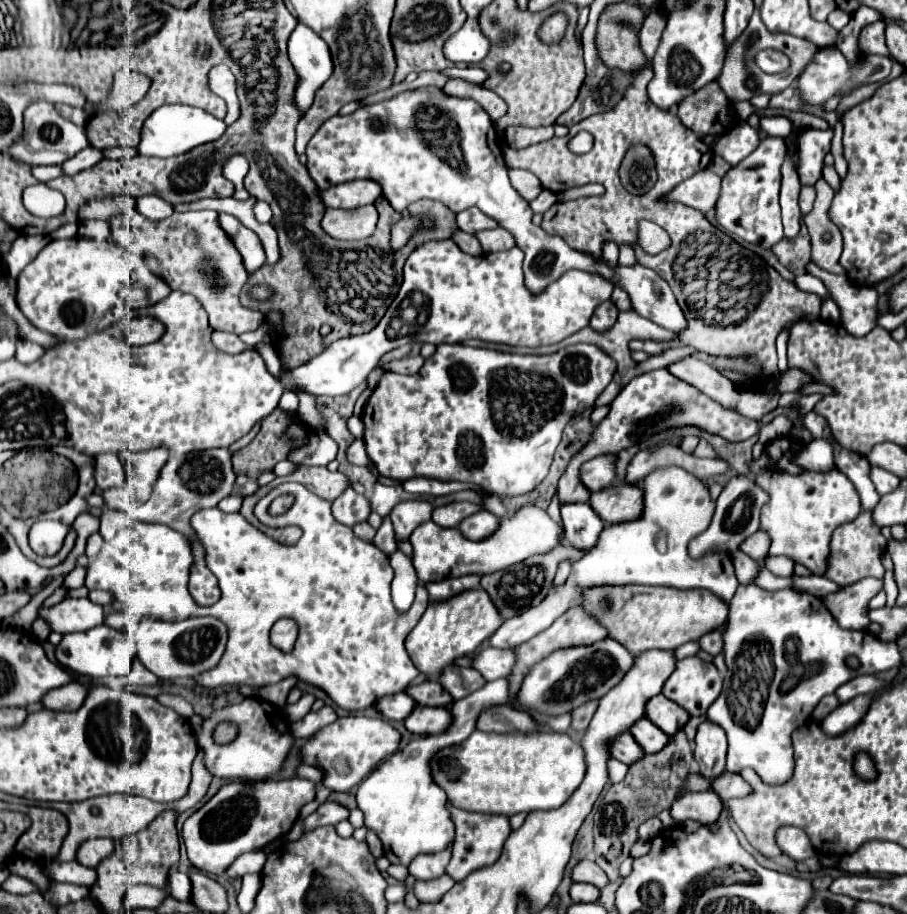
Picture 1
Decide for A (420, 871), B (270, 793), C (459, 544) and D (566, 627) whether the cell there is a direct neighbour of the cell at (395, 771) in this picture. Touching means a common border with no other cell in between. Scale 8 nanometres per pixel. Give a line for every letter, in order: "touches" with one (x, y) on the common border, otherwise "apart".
A: touches (431, 852)
B: apart
C: apart
D: touches (508, 686)

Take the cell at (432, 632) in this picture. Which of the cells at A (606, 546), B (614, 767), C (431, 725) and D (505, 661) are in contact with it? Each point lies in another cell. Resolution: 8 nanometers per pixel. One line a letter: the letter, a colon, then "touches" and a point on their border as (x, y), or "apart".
A: touches (495, 631)
B: apart
C: apart
D: touches (477, 651)

